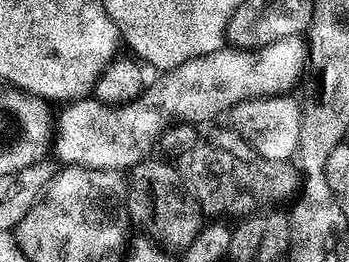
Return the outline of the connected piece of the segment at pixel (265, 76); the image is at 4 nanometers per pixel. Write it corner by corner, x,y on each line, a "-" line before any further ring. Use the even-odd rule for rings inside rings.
300,36
291,37
290,39
284,39
279,41
275,45
270,47
263,47
261,50
254,53
249,51
243,51
240,48
224,46
220,47
215,53
209,53
204,55
199,59
192,59
187,61
183,65
166,71
164,73
158,74
157,80
154,83
149,84
147,90
138,95
136,99
130,101
130,103
122,103
120,105
114,105
111,103
102,103
100,99
96,97
90,97
87,99
75,99
68,104
69,107
65,112
58,114
55,119
55,155
62,164
74,163
77,167
90,167
90,172
93,173
121,173
126,169
124,167
129,167
129,169
136,168
137,164
145,162
146,159
150,158
154,154
153,146
157,147
160,137
166,131
166,128
170,126
174,121
182,121
188,124
202,125
208,119
213,119
216,115
221,115
224,113
232,112
234,107
238,107
240,103
245,103
249,99
264,99
270,95
280,95
282,93
288,92
289,87
293,87
297,83
297,78
304,73
306,67
307,71
307,43
304,38
-
113,139
117,139
117,147
112,147

